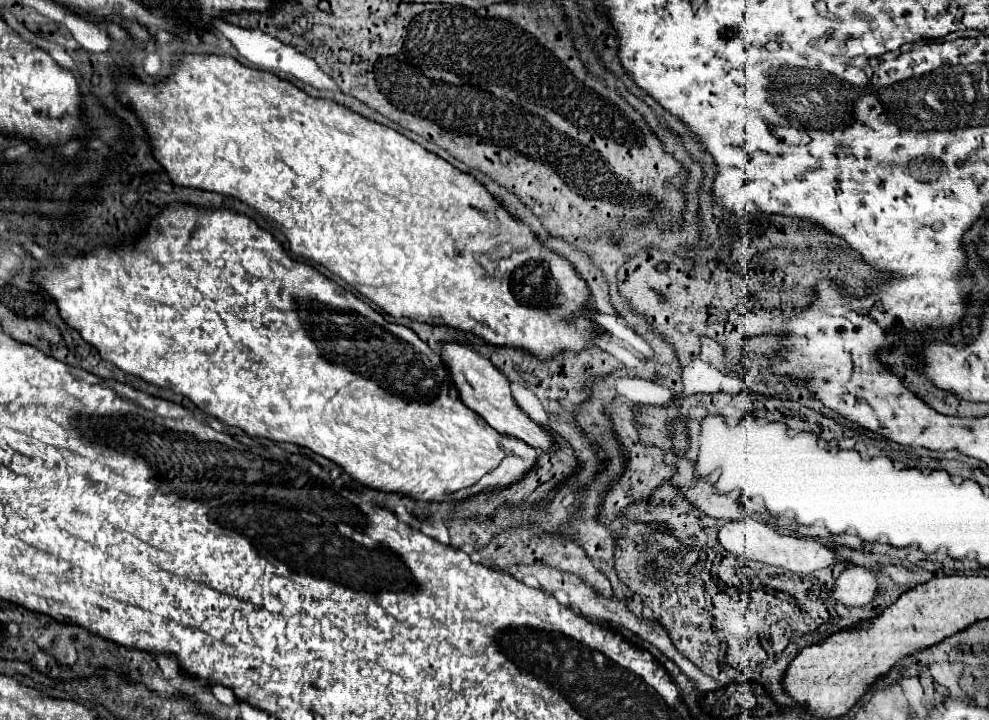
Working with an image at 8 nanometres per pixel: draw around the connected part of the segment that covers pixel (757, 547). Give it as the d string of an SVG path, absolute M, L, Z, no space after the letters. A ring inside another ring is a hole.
M751 518L725 524L719 530L719 542L723 544L725 550L729 550L733 554L739 554L739 556L745 556L745 558L757 560L757 562L783 566L783 568L797 572L797 574L811 574L815 570L831 568L837 564L835 546L827 546L827 544L821 544L821 542L811 540L811 538L783 536L783 534L777 534L769 524L761 524L761 522L755 522Z

